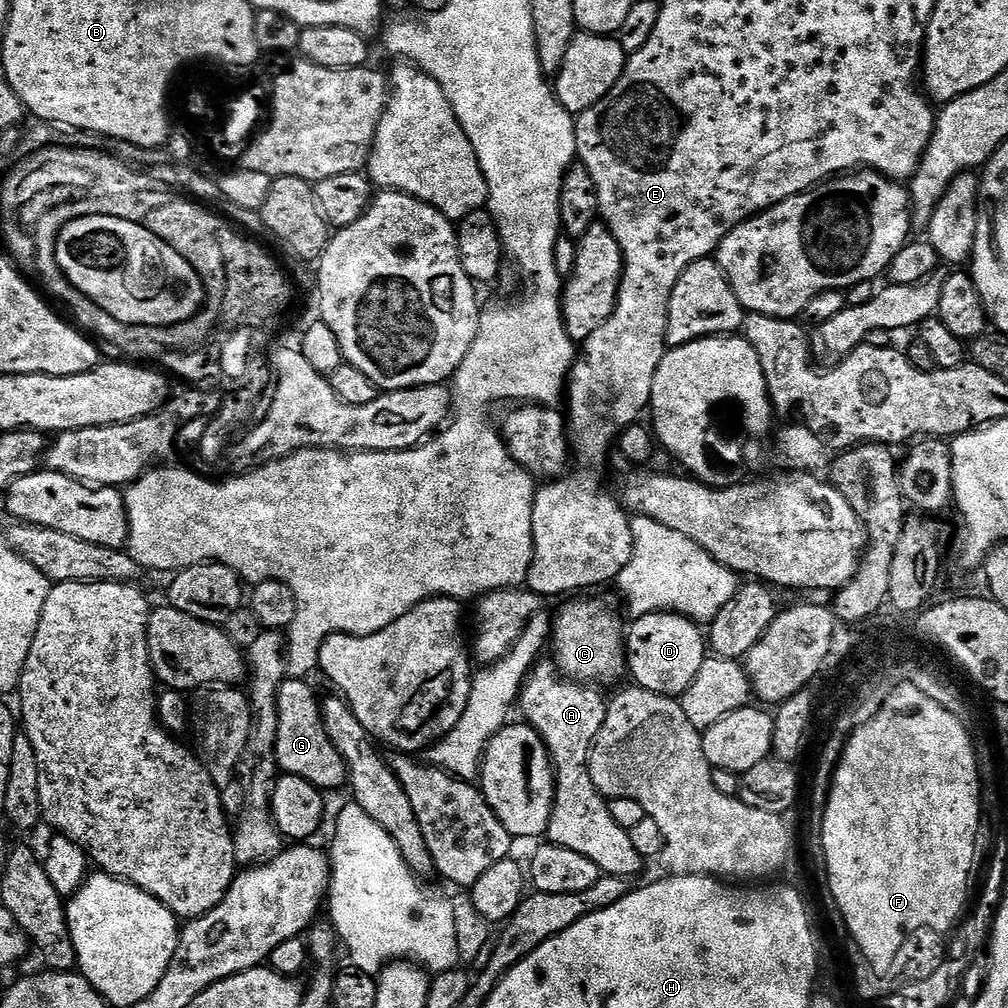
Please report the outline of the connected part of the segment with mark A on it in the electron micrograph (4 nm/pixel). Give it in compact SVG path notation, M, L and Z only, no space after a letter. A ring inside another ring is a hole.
M541 659L533 664L532 671L528 673L524 687L520 690L518 708L524 711L523 719L544 740L548 747L548 757L552 759L552 770L556 773L556 797L552 803L552 813L548 823L546 840L549 844L557 844L566 850L575 850L590 858L594 866L600 868L605 876L623 876L633 878L640 872L640 867L646 864L645 857L634 850L633 844L628 837L628 829L618 826L614 818L610 818L608 800L594 786L588 769L588 759L592 753L592 743L598 738L598 730L602 730L602 722L608 713L609 701L599 687L589 686L587 683L577 683L567 679L557 669L557 665L550 659Z

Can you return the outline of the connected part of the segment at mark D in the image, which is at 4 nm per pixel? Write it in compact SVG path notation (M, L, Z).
M672 611L648 613L633 619L630 625L632 629L626 632L626 657L627 671L636 679L633 681L654 694L683 696L706 659L706 636L701 625Z

